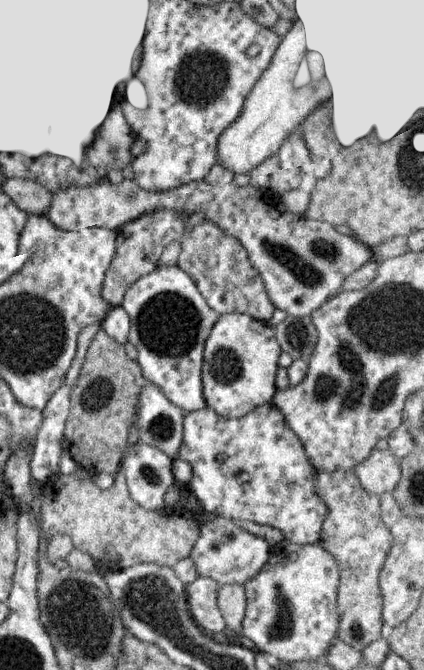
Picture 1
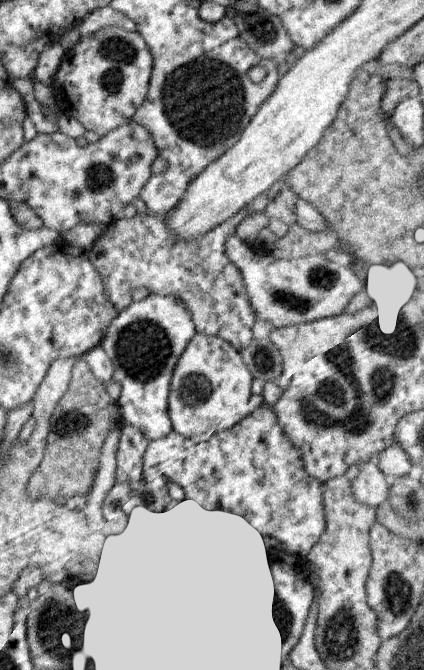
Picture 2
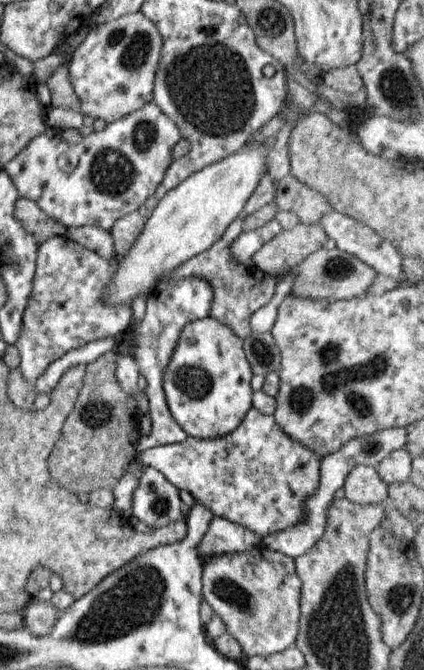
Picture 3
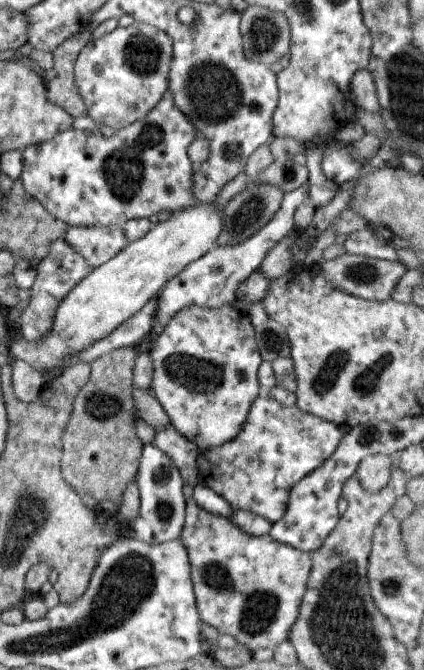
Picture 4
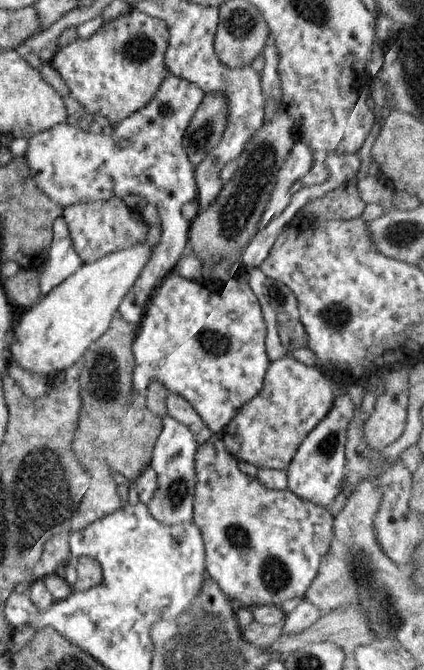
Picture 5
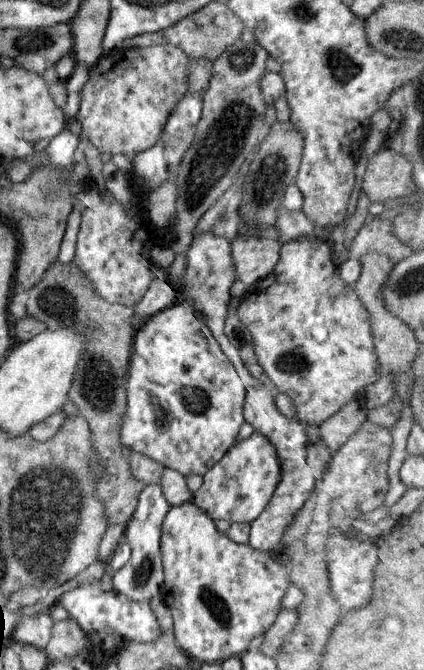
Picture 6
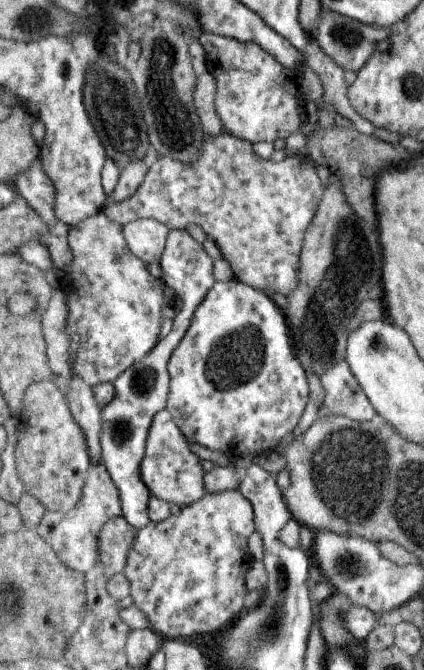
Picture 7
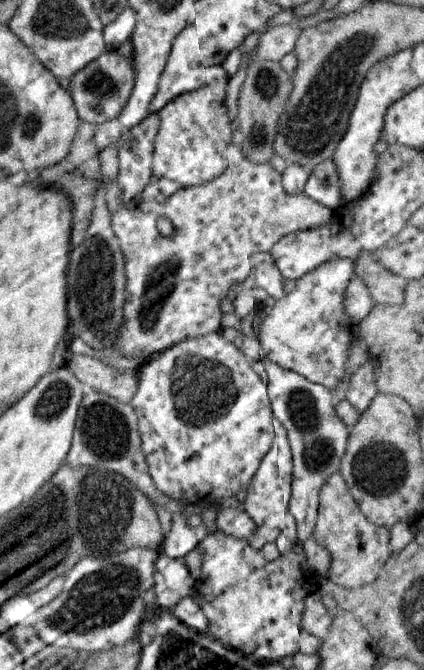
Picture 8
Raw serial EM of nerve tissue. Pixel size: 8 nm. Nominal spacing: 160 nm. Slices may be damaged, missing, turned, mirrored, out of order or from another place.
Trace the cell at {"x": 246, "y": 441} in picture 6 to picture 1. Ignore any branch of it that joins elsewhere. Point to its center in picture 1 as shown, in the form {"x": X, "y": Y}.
{"x": 252, "y": 468}

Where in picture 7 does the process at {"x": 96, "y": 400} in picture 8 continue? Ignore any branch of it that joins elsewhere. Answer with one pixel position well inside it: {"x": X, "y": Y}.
{"x": 344, "y": 396}

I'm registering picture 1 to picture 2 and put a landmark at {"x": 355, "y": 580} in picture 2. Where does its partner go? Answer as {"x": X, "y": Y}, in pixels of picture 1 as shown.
{"x": 371, "y": 559}

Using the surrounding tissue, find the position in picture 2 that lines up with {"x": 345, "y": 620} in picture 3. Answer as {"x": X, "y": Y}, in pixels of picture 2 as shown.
{"x": 355, "y": 611}

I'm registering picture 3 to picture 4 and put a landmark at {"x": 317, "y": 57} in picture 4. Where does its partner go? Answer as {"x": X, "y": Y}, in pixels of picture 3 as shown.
{"x": 314, "y": 57}

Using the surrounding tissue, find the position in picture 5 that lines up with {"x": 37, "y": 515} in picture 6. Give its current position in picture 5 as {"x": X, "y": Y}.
{"x": 49, "y": 477}

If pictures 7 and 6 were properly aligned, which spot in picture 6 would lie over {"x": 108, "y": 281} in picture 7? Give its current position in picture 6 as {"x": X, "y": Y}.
{"x": 295, "y": 296}

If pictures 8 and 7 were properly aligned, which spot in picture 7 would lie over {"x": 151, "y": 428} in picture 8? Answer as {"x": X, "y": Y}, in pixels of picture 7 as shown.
{"x": 290, "y": 388}

